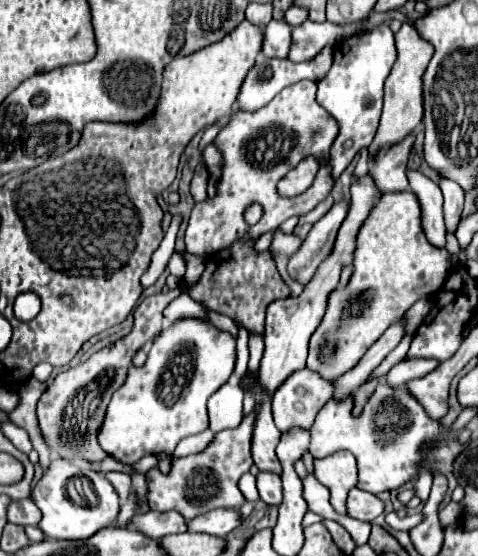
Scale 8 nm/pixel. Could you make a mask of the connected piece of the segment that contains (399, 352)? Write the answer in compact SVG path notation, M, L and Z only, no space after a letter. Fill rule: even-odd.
M414 333L404 335L404 337L402 337L402 343L400 343L400 345L398 345L398 347L396 347L396 349L394 349L394 351L392 351L392 353L390 353L382 363L380 363L380 367L378 367L372 375L376 375L376 373L378 373L378 375L386 375L390 367L394 367L400 359L404 359L404 355L406 355L406 351L408 351L408 347L410 347L412 335L414 335Z

